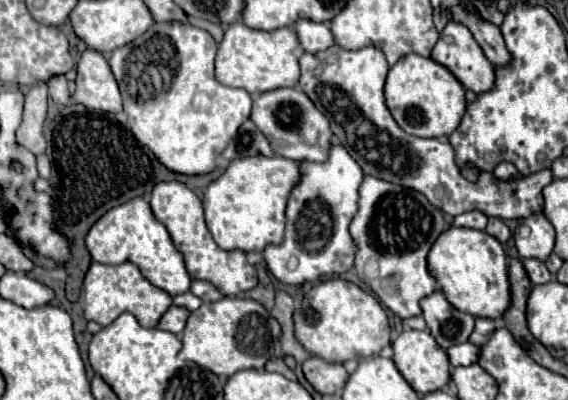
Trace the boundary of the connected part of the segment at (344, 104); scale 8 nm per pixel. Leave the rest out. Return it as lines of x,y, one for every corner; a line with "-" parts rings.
333,45
321,53
303,53
299,59
301,79
299,85
315,107
329,119
331,131
337,141
359,163
365,175
411,187
425,195
431,205
449,215
467,211
481,211
487,217
499,219
527,219
543,211
541,189
551,183
549,169
539,173
521,175
513,179
495,179
489,171
479,171
475,181
463,177
455,159
455,149
447,139
423,139
405,133
385,105
385,79
389,73
387,59
377,47
363,47
357,51

